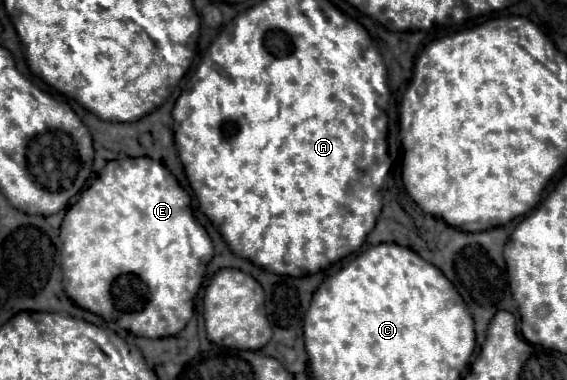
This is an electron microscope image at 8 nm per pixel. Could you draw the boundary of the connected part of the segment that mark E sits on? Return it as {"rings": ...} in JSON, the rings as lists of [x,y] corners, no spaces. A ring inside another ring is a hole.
{"rings":[[[147,156],[107,162],[99,178],[67,210],[61,224],[61,242],[61,270],[67,296],[77,306],[146,338],[175,336],[185,328],[193,314],[193,298],[213,258],[213,242],[193,218],[189,194],[161,162]]]}

